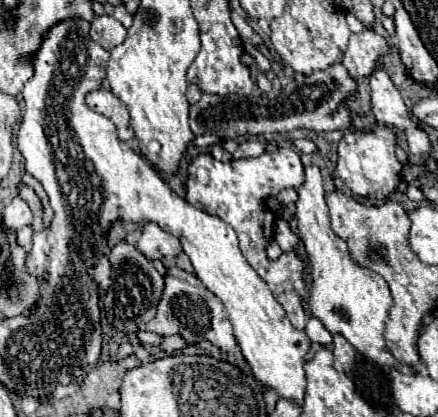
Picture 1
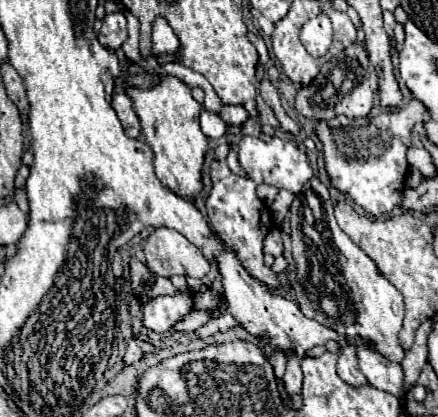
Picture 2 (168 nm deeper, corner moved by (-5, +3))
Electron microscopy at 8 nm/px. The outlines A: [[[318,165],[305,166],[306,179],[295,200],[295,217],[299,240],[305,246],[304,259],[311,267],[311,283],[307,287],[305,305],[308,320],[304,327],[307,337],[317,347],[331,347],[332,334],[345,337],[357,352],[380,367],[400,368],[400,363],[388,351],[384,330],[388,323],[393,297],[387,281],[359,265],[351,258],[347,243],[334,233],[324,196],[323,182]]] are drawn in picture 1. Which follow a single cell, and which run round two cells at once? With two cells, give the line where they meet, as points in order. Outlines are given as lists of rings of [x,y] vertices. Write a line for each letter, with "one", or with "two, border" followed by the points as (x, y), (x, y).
A: two, border (308, 315), (314, 316), (331, 334)

